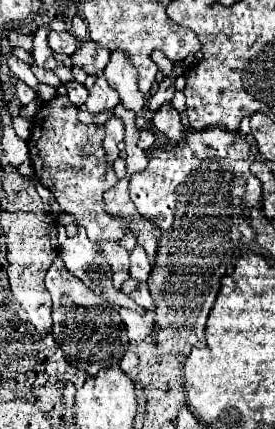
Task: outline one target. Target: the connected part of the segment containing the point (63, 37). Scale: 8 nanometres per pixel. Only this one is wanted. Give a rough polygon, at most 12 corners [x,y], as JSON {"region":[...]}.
{"region":[[49,31],[55,53],[73,55],[77,41],[69,31]]}

